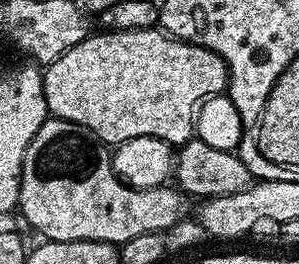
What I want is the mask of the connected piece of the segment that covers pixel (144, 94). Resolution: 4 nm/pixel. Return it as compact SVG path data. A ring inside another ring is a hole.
M160 28L146 30L119 30L106 29L106 34L90 33L81 43L75 44L69 51L63 52L53 63L46 65L43 70L43 96L45 97L45 109L52 117L71 120L83 128L87 128L103 144L120 144L131 140L133 137L151 136L165 141L173 148L180 148L190 141L195 134L195 115L201 103L211 97L224 95L229 84L229 69L225 66L225 61L215 52L211 52L202 46L195 46L192 42L182 42L179 38L174 38L165 33Z

